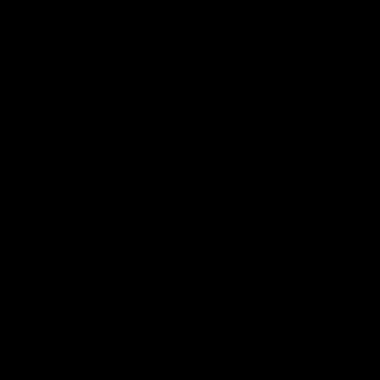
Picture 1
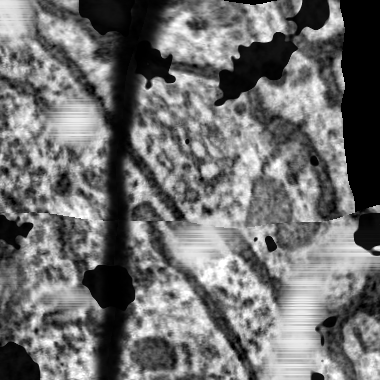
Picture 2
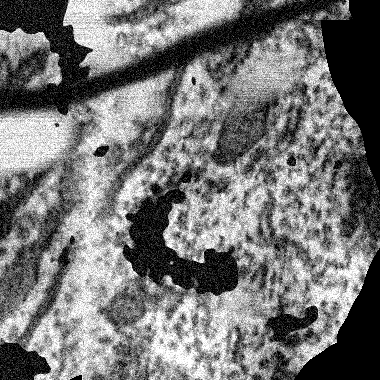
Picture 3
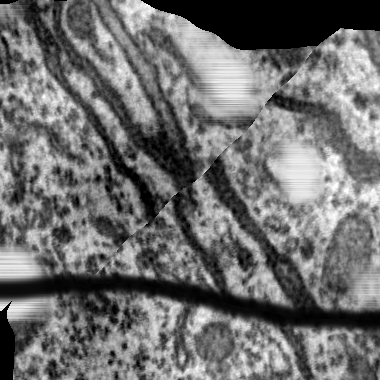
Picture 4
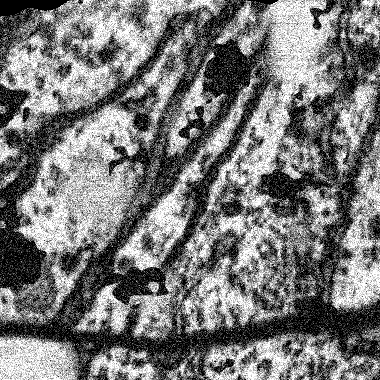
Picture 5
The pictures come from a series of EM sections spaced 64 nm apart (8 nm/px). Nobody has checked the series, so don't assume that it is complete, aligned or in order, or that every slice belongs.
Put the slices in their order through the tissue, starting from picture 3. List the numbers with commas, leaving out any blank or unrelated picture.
3, 2, 4, 5

